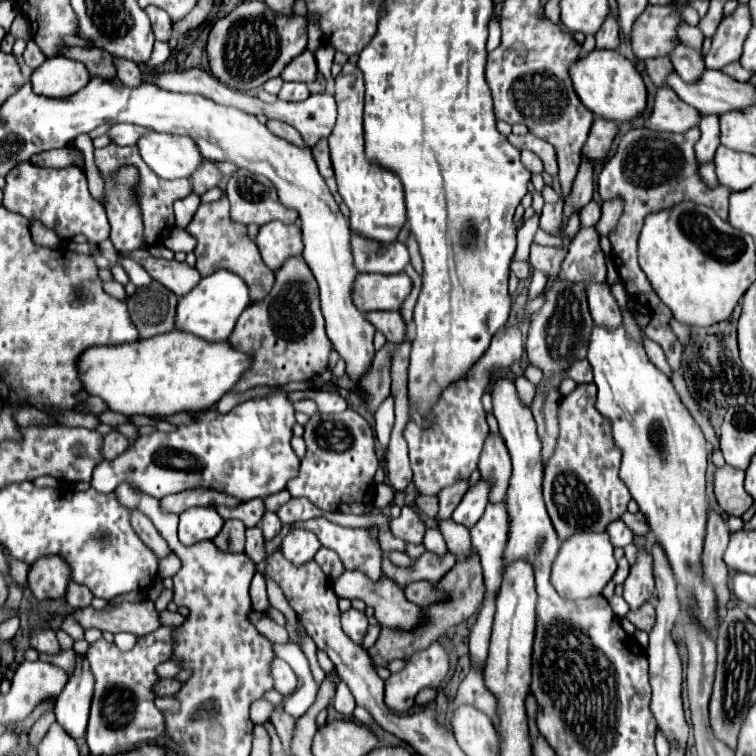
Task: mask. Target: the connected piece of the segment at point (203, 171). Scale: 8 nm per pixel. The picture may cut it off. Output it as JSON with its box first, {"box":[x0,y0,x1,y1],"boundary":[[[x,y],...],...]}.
{"box":[192,160,222,194],"boundary":[[[204,160],[202,166],[192,174],[192,188],[196,194],[204,194],[206,190],[218,186],[220,180],[222,180],[222,174],[216,168],[216,162]]]}

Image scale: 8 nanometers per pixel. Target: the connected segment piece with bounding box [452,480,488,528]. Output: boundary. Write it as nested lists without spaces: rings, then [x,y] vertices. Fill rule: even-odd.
[[[478,480],[464,494],[462,502],[458,504],[458,508],[452,514],[452,520],[456,520],[458,524],[464,524],[466,528],[472,528],[478,522],[478,518],[484,514],[486,504],[488,504],[488,482]]]

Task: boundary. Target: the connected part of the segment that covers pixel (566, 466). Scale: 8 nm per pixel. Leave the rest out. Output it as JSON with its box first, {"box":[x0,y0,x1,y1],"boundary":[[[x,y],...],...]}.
{"box":[544,382,632,540],"boundary":[[[592,382],[592,384],[578,384],[578,386],[576,386],[568,396],[564,396],[562,402],[560,402],[560,438],[558,438],[558,446],[556,446],[556,450],[554,450],[554,456],[548,460],[546,470],[544,470],[544,502],[546,502],[548,516],[550,516],[552,524],[554,524],[554,530],[556,530],[556,534],[558,534],[560,540],[566,540],[566,538],[570,538],[572,534],[578,534],[578,532],[604,532],[610,522],[618,520],[618,518],[626,512],[626,504],[628,504],[630,498],[632,498],[630,492],[628,492],[628,488],[626,488],[626,484],[618,478],[618,468],[620,468],[620,458],[622,458],[622,456],[620,456],[620,450],[616,450],[616,446],[614,446],[614,442],[612,442],[610,422],[596,410],[594,402],[596,402],[596,384],[594,384],[594,382]]]}

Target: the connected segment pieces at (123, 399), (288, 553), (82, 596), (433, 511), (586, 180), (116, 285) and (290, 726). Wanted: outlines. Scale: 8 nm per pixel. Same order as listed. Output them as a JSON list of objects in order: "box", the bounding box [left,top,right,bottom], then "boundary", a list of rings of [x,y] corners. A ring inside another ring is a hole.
[{"box":[76,330,250,416],"boundary":[[[172,330],[168,334],[158,334],[146,340],[136,340],[130,344],[116,346],[92,346],[76,362],[80,370],[80,378],[84,382],[84,390],[90,396],[98,396],[106,402],[108,410],[120,412],[126,416],[142,414],[142,416],[172,416],[178,412],[202,412],[214,406],[226,392],[234,388],[234,384],[242,378],[242,374],[250,368],[248,356],[234,350],[228,342],[206,342],[196,338],[194,334]]]},{"box":[280,528,320,566],"boundary":[[[296,528],[290,534],[286,534],[286,538],[282,538],[280,550],[284,558],[288,558],[292,564],[302,566],[304,562],[310,562],[314,558],[314,554],[320,550],[320,542],[316,534]]]},{"box":[66,582,92,610],"boundary":[[[70,582],[68,584],[68,590],[66,590],[66,602],[76,610],[76,608],[84,608],[92,602],[92,592],[82,586],[82,584],[76,584],[76,582]]]},{"box":[416,496,438,518],"boundary":[[[418,496],[416,504],[418,504],[420,512],[424,512],[430,518],[436,518],[436,514],[438,514],[438,498],[436,496]]]},{"box":[564,156,594,224],"boundary":[[[582,156],[582,162],[580,162],[580,170],[578,170],[578,176],[574,180],[574,186],[572,186],[572,194],[568,196],[566,204],[564,204],[564,224],[568,220],[568,216],[580,208],[584,208],[590,200],[592,200],[592,194],[594,194],[594,164],[590,158],[584,158]]]},{"box":[104,280,126,302],"boundary":[[[112,280],[112,282],[104,282],[104,290],[110,294],[110,296],[114,296],[114,298],[120,298],[122,302],[126,302],[126,290],[124,290],[124,286],[120,284],[120,282],[116,282],[116,280]]]},{"box":[270,708,296,754],"boundary":[[[276,708],[272,718],[270,718],[270,722],[276,726],[278,736],[280,736],[282,744],[284,744],[284,750],[290,754],[290,740],[292,740],[292,732],[294,732],[294,722],[296,720],[292,716],[288,716],[282,708]]]}]

